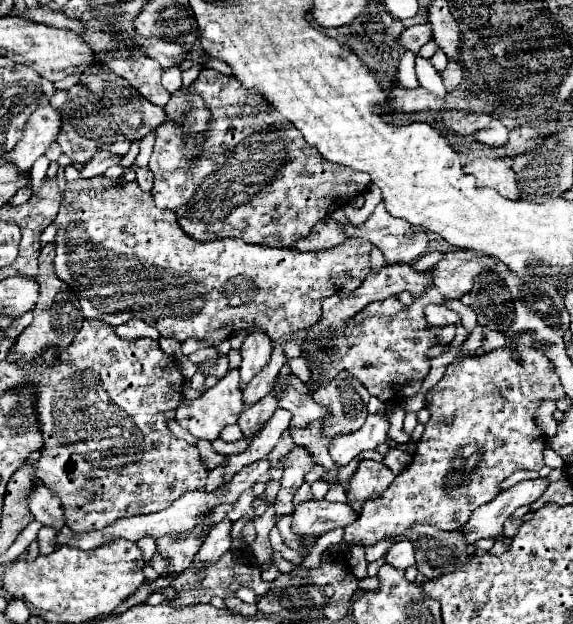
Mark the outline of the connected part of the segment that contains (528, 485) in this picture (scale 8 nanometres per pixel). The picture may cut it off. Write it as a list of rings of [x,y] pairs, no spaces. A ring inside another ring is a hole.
[[[535,478],[535,480],[523,480],[507,490],[501,490],[495,500],[477,508],[471,514],[469,522],[465,524],[467,544],[477,542],[479,538],[495,538],[503,530],[505,520],[519,506],[535,502],[545,492],[547,486],[549,486],[547,478]]]

